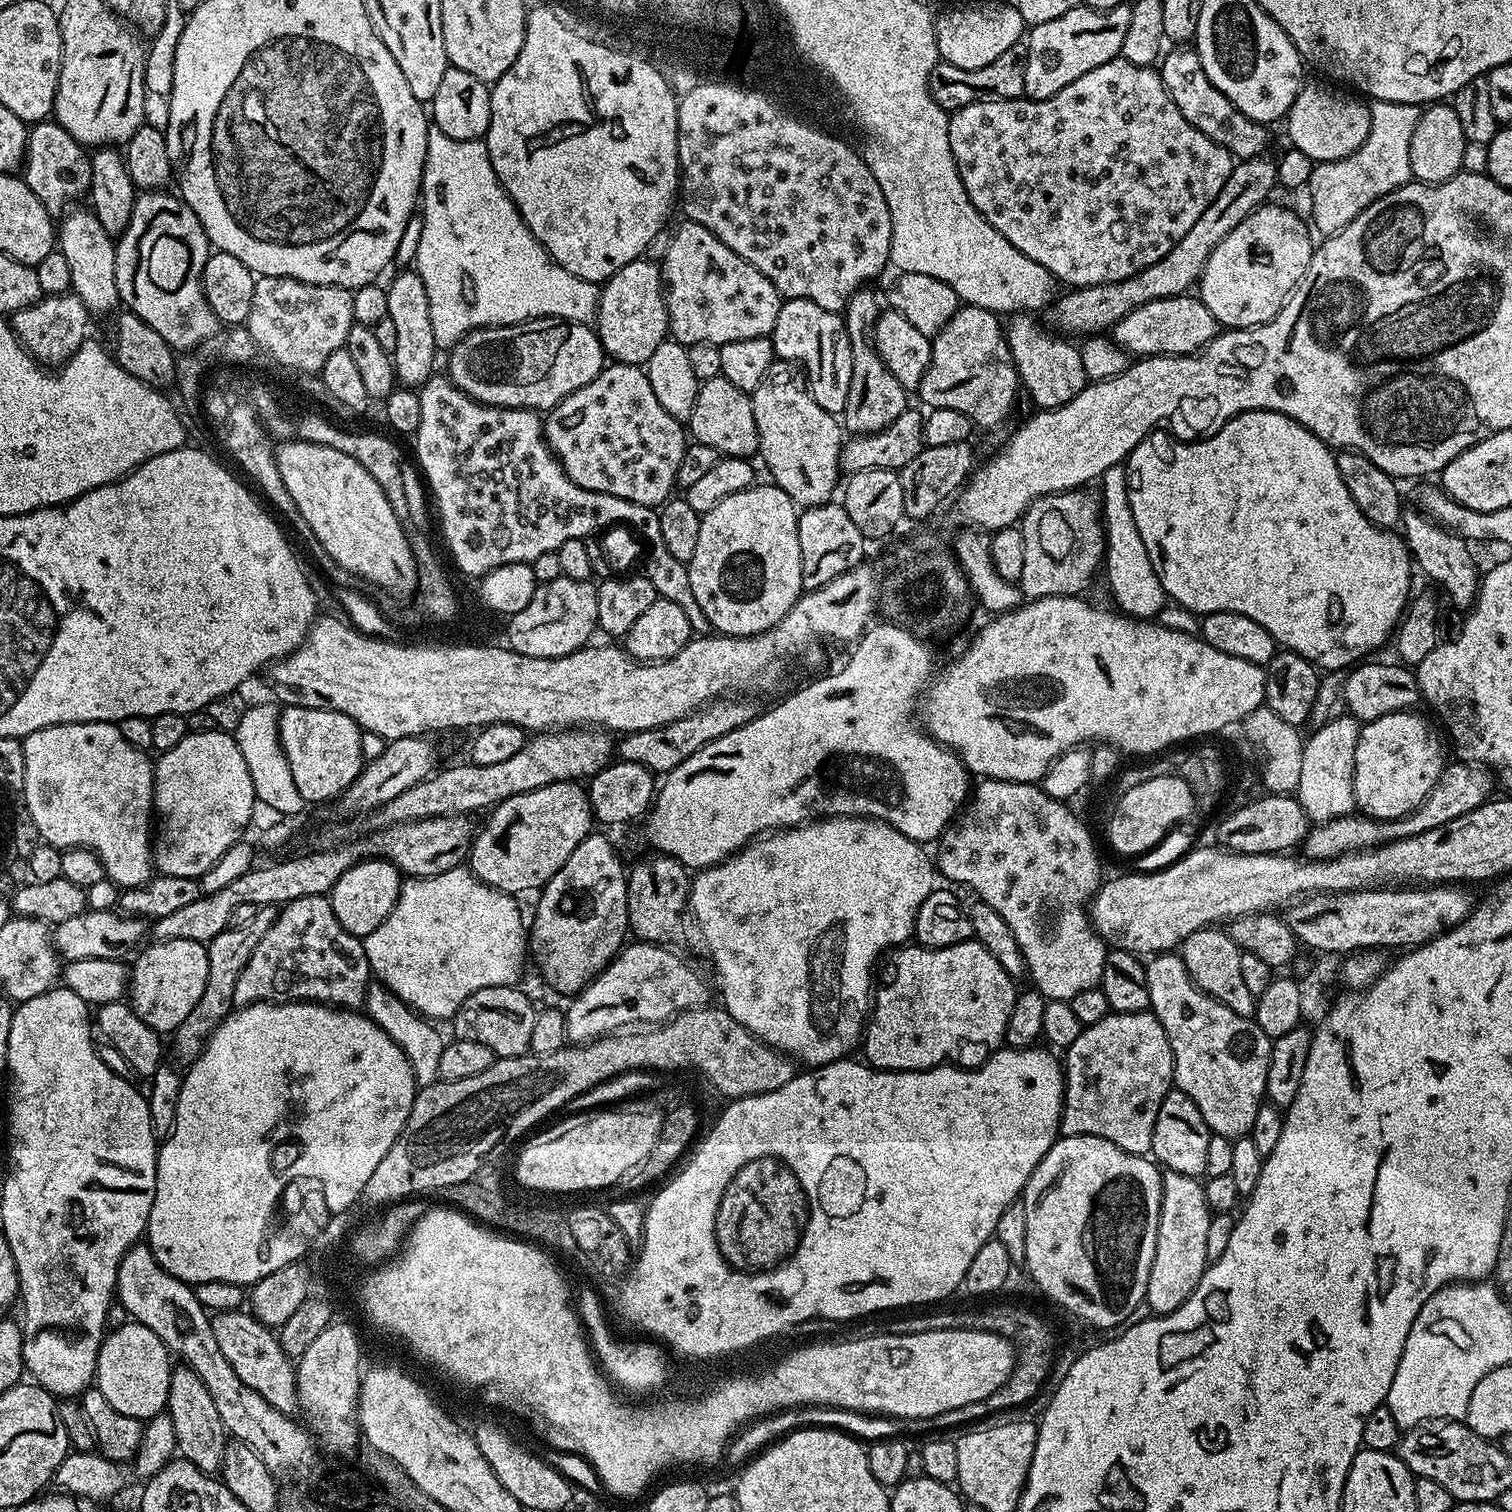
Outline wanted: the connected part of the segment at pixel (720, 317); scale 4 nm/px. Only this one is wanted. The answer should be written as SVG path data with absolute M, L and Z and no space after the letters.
M683 222L668 238L668 249L662 261L662 283L666 289L668 306L668 331L671 339L679 344L698 342L729 344L735 340L768 336L778 322L778 310L782 303L780 291L772 285L750 262L738 258L730 246L723 244L706 226Z

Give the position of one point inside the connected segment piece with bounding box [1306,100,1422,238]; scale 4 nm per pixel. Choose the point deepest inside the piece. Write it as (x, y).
(1340, 189)

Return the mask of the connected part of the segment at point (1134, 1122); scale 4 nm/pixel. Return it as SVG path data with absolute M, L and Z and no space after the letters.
M1109 1011L1102 1022L1081 1027L1078 1038L1063 1053L1064 1109L1060 1111L1060 1130L1066 1136L1097 1136L1114 1142L1130 1154L1143 1156L1151 1153L1154 1138L1154 1118L1158 1106L1173 1087L1172 1051L1162 1022L1152 1011Z

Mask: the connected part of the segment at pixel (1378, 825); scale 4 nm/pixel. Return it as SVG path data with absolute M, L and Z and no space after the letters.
M1445 763L1442 774L1438 782L1434 782L1430 794L1426 794L1424 801L1404 816L1393 820L1376 820L1372 816L1353 814L1317 823L1302 841L1303 855L1310 860L1332 860L1335 856L1345 856L1347 852L1365 852L1368 848L1377 848L1383 844L1398 842L1402 838L1426 834L1426 830L1446 826L1454 818L1482 806L1493 795L1493 773L1478 764L1455 763Z

